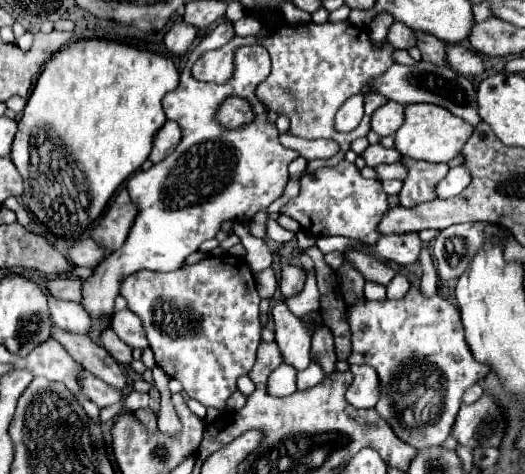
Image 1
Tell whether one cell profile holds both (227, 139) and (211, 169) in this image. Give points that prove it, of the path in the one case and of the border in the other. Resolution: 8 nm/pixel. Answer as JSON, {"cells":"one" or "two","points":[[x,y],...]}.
{"cells":"one","points":[[212,154]]}

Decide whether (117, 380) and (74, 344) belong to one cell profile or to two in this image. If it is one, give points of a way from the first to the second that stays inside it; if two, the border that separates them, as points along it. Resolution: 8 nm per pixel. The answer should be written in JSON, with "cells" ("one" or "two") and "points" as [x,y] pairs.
{"cells":"one","points":[[95,364]]}

